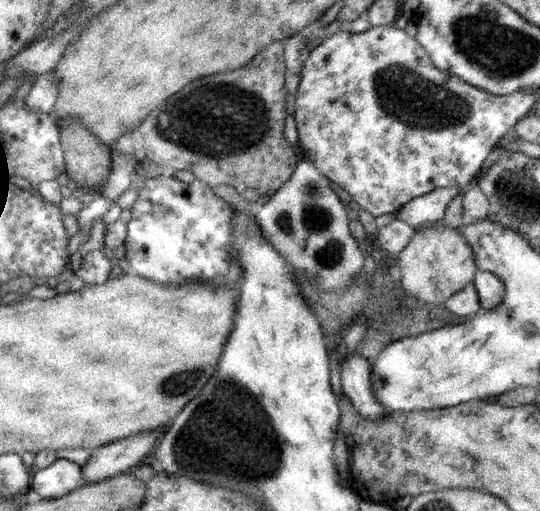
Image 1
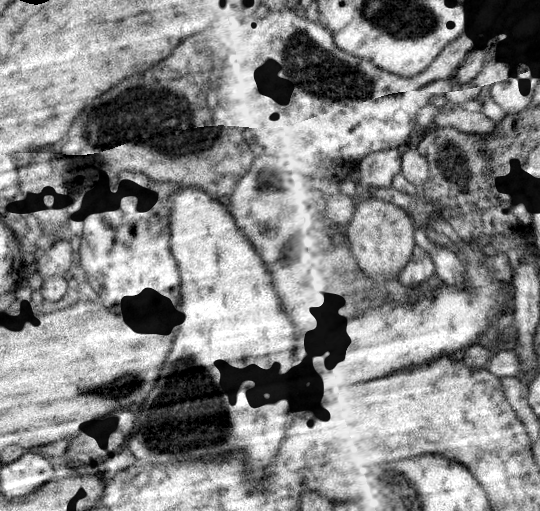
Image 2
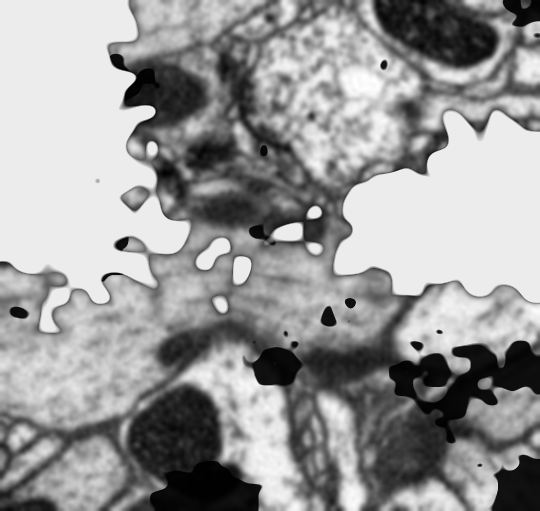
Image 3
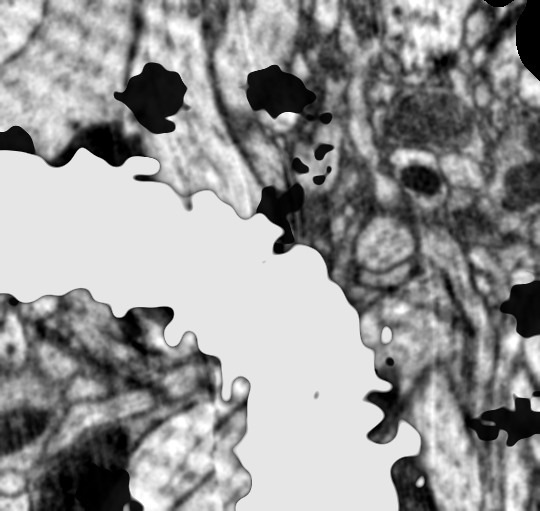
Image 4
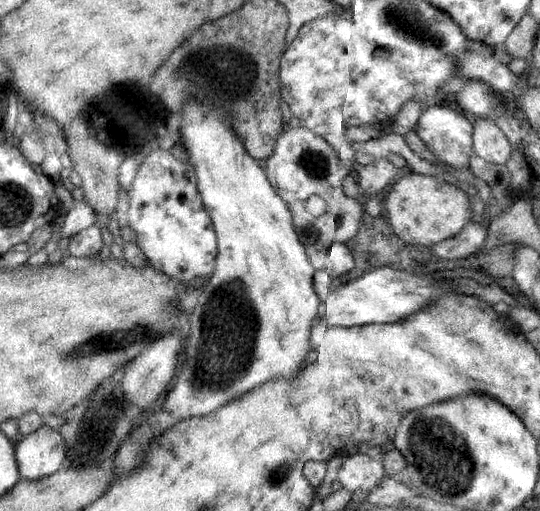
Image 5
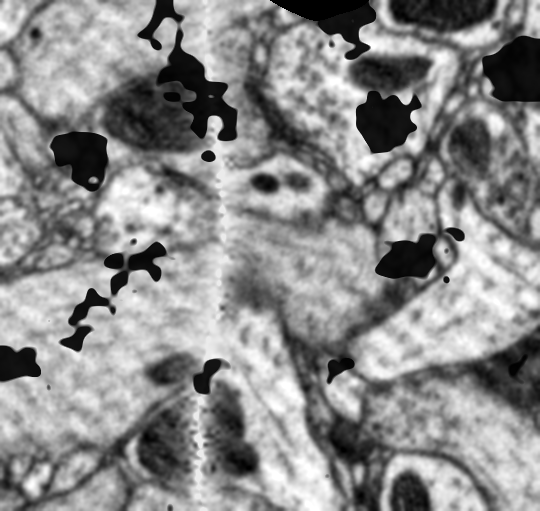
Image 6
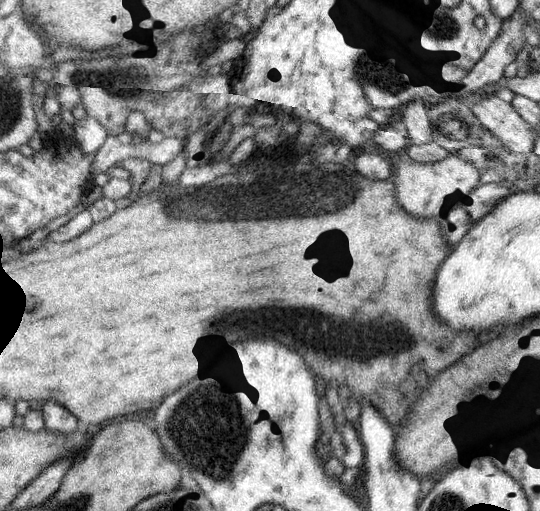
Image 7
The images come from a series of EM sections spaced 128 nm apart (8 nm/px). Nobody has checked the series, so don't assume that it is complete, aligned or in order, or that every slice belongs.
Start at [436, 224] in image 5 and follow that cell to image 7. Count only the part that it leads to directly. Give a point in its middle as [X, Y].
[430, 190]

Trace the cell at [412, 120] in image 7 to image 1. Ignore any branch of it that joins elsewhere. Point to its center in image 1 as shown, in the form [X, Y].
[526, 340]

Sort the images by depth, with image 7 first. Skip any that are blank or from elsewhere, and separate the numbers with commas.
7, 3, 6, 1, 2, 5, 4

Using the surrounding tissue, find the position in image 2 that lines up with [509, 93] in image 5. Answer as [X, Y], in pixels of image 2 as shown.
[442, 127]

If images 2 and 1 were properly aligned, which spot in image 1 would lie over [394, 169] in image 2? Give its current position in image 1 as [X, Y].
[454, 203]

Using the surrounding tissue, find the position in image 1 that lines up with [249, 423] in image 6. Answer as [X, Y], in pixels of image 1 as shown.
[284, 454]

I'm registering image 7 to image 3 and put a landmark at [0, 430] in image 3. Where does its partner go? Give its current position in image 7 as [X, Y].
[33, 423]

